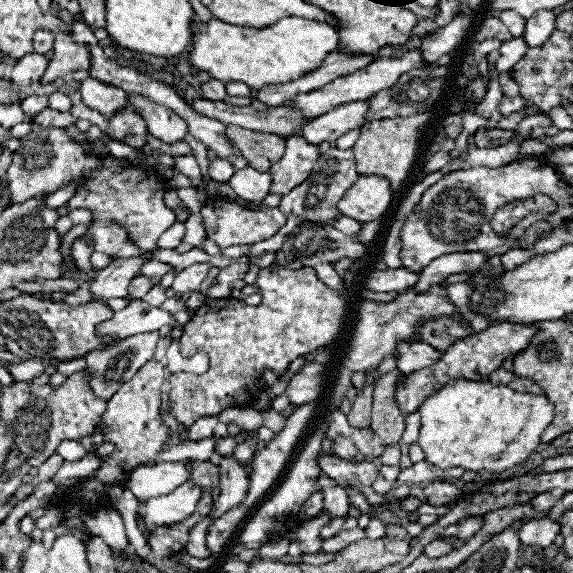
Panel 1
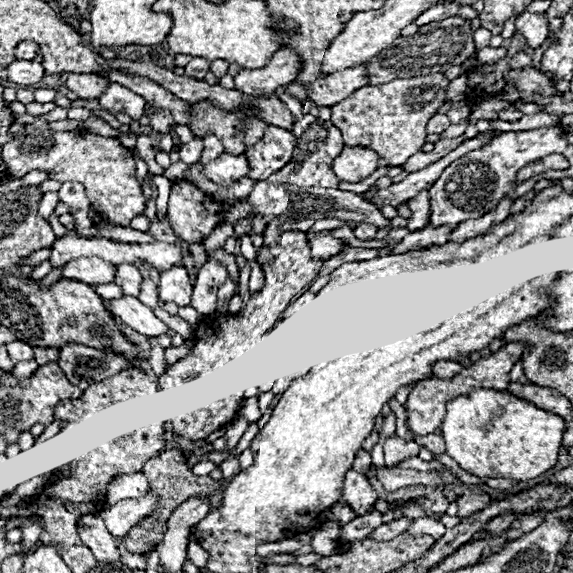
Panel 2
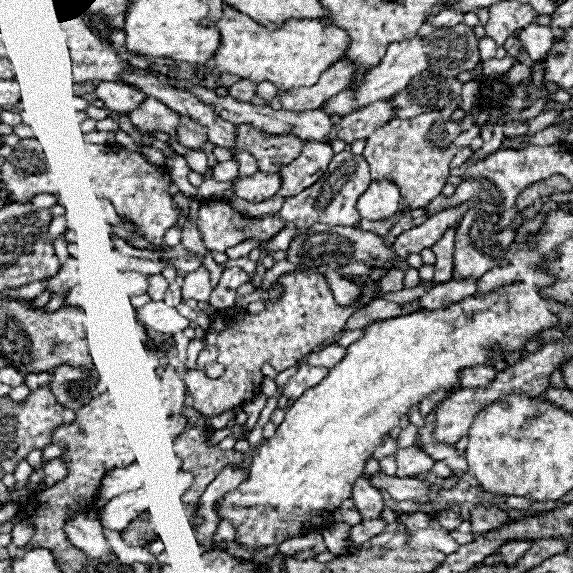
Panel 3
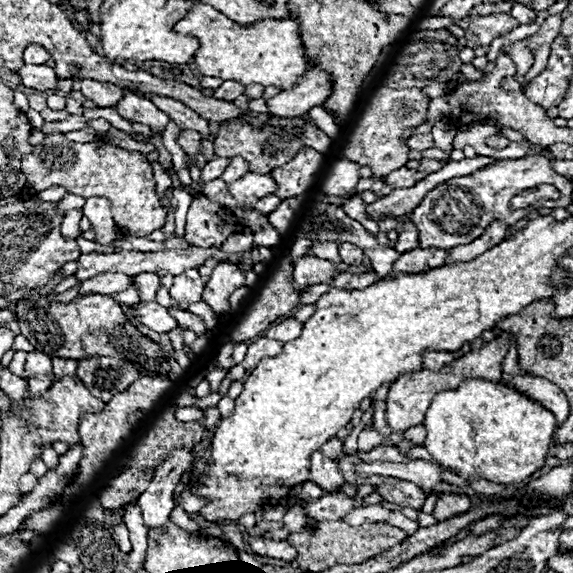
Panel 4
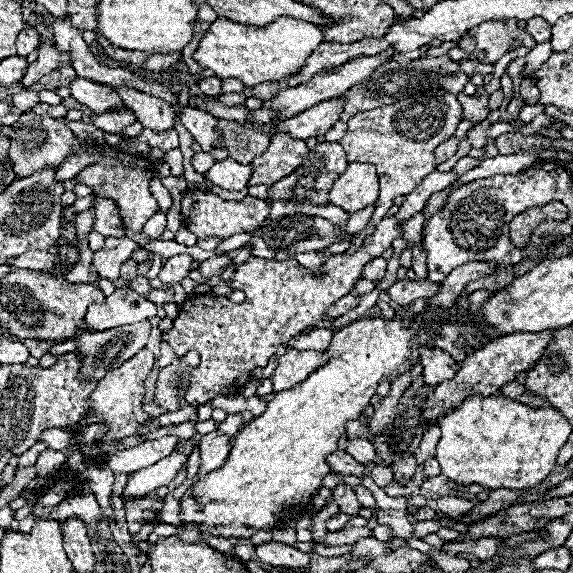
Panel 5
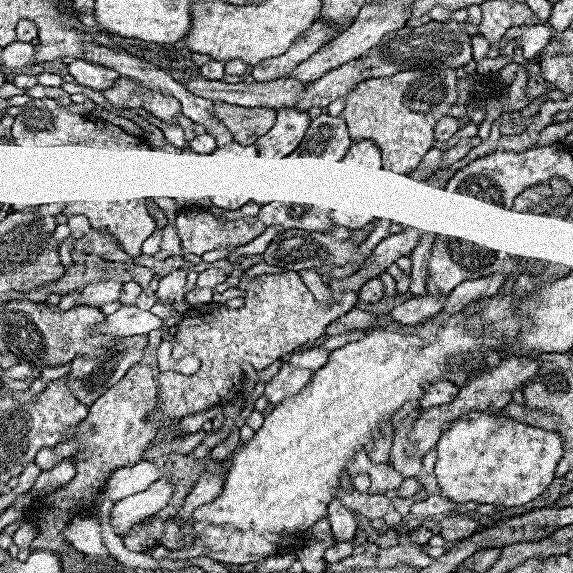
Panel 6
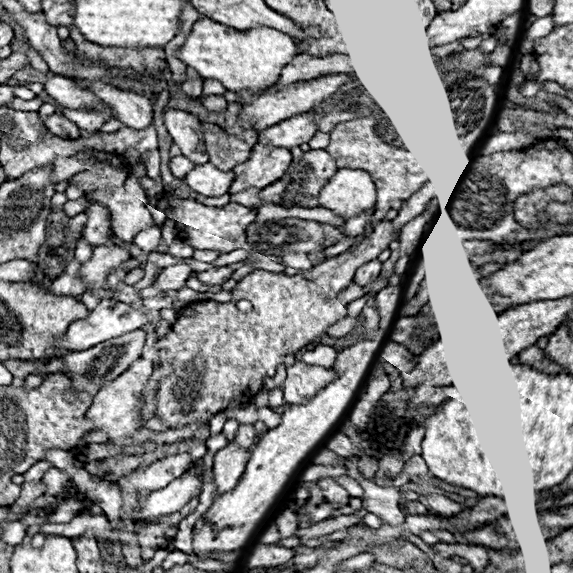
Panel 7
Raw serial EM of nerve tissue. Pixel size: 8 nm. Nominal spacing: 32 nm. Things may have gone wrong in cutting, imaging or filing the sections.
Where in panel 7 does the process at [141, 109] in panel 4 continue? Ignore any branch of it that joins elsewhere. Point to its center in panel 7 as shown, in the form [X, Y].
[90, 124]

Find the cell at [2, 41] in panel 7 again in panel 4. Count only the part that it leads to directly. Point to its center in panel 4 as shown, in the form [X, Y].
[35, 55]

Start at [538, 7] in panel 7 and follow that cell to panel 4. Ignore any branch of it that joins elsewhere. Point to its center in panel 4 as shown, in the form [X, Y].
[525, 15]

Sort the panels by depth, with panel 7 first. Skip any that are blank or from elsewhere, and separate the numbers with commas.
7, 5, 1, 6, 3, 2, 4

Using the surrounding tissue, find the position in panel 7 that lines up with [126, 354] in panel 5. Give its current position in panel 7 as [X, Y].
[119, 368]

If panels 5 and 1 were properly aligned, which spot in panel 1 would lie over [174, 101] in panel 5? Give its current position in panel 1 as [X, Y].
[180, 107]

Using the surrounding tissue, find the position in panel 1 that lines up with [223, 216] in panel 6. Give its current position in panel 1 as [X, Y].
[247, 207]

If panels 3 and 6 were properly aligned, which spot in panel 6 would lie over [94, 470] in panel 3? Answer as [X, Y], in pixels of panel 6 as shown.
[101, 471]

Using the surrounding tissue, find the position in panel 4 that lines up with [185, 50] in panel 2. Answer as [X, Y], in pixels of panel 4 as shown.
[215, 73]

